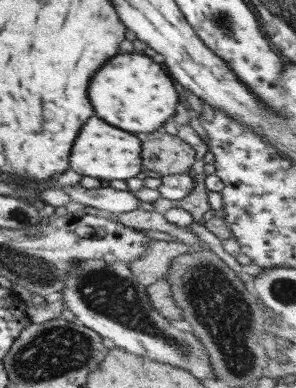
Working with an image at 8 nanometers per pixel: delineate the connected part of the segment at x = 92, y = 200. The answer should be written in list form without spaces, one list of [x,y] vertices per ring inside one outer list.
[[[80,184],[71,188],[57,185],[56,188],[65,191],[70,200],[80,202],[85,206],[93,206],[103,212],[113,212],[118,215],[139,208],[140,200],[127,190],[115,190],[111,187],[89,190]]]

